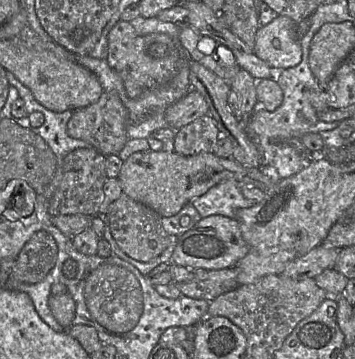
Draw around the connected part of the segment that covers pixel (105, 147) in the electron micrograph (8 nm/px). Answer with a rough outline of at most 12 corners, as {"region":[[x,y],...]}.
{"region":[[116,92],[73,111],[70,137],[118,155],[129,111]]}

